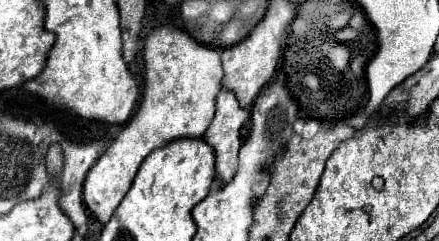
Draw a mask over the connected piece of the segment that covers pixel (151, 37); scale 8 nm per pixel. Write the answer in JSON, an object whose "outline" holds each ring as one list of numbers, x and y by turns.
{"outline":[[152,30,144,42,144,62,146,62,146,88,144,88,144,96,142,96,142,102,136,114,124,124,124,128,120,130,112,146,98,158,98,162,90,168,84,180,84,204,90,210,90,214,102,224,106,224,112,218,114,210,118,208,126,192,130,190,140,164,152,150,166,146,170,140,200,138,206,132,216,112,214,100,218,92,222,90,220,82,222,82,224,70,220,62,220,50,198,44,190,34,182,30]]}

